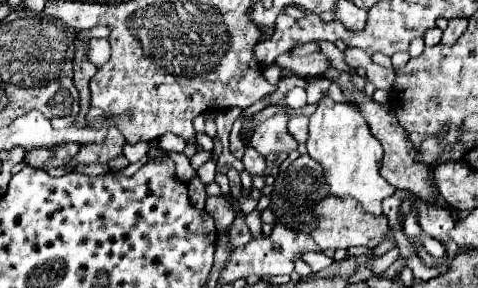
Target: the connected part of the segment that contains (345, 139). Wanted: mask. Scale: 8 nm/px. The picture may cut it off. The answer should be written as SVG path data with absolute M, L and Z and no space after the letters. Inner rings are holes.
M322 97L314 115L310 115L310 137L306 141L308 155L318 161L324 169L324 179L332 195L348 195L360 201L364 211L382 215L382 199L390 197L396 187L386 183L380 175L382 145L370 133L364 117L350 103L334 103L328 97Z

